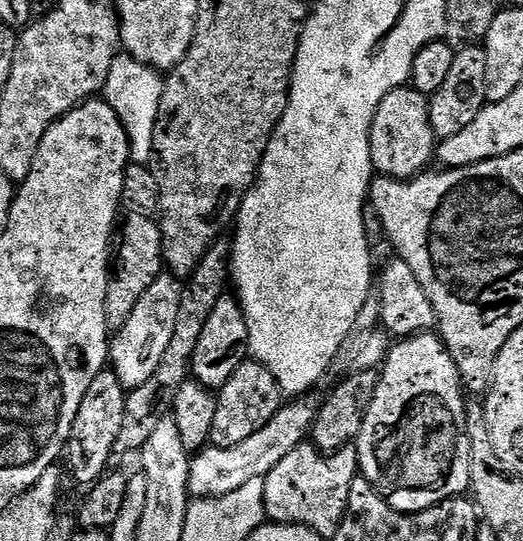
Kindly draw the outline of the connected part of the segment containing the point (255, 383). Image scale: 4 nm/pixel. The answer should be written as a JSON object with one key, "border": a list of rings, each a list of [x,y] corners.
{"border":[[[246,361],[231,373],[227,385],[223,385],[216,392],[217,408],[215,409],[215,421],[211,424],[210,444],[215,447],[230,447],[240,445],[247,441],[247,437],[259,433],[263,425],[271,421],[282,409],[283,396],[275,377],[266,367],[256,361]]]}

